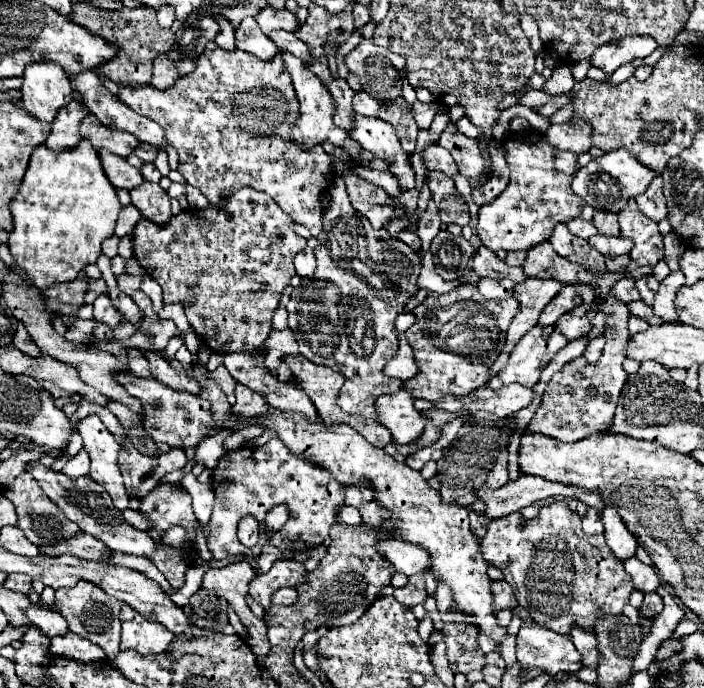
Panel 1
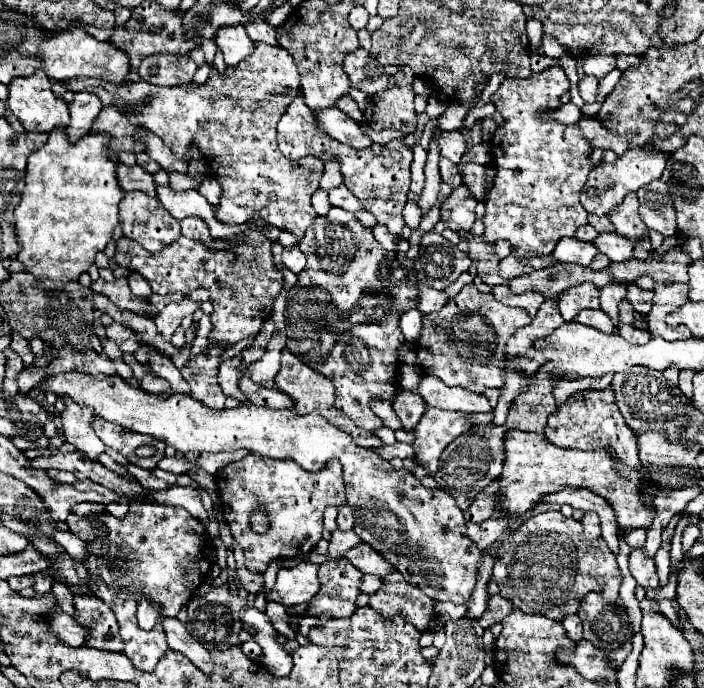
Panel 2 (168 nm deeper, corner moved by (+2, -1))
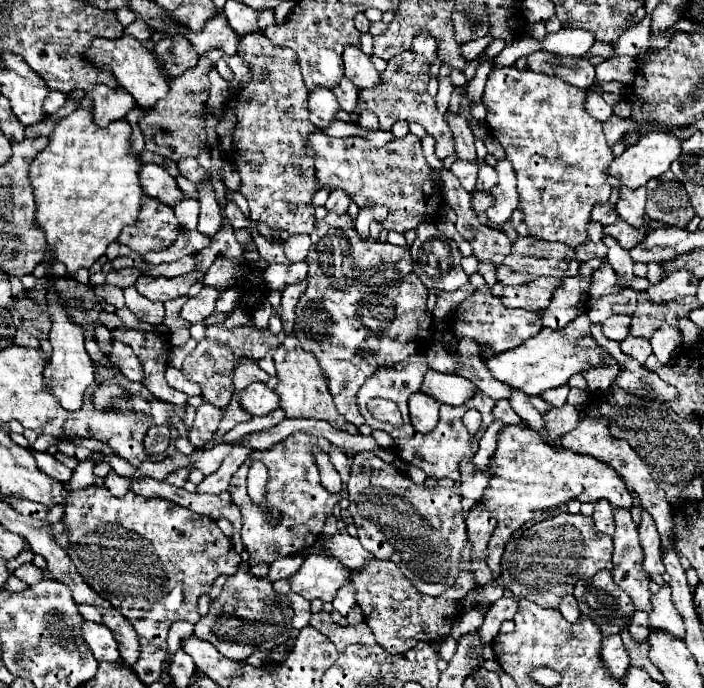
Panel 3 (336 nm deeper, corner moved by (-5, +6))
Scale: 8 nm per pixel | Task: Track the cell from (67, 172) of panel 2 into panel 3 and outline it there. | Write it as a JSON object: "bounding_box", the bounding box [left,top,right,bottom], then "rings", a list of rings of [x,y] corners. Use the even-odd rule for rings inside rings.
{"bounding_box":[30,107,144,275],"rings":[[[78,107],[72,115],[60,119],[60,121],[56,123],[56,127],[54,127],[54,131],[52,131],[52,135],[50,135],[50,143],[46,145],[46,149],[42,149],[42,153],[38,153],[38,157],[34,157],[34,161],[32,161],[32,165],[30,165],[30,183],[32,183],[32,187],[34,187],[34,199],[36,199],[36,225],[44,231],[48,251],[54,255],[54,259],[58,259],[58,261],[62,261],[62,263],[66,265],[68,275],[74,275],[74,273],[76,273],[78,269],[82,269],[82,267],[88,269],[96,259],[100,259],[100,257],[106,253],[106,247],[108,247],[112,241],[116,241],[118,233],[120,233],[126,225],[132,225],[134,219],[138,217],[140,201],[142,201],[142,195],[144,195],[144,193],[142,193],[142,187],[140,187],[140,183],[138,183],[140,159],[138,159],[136,155],[132,155],[130,149],[128,149],[130,133],[132,133],[132,129],[130,129],[130,125],[128,125],[126,119],[124,119],[124,121],[112,121],[108,127],[100,129],[100,127],[96,127],[96,125],[92,123],[92,111],[90,111],[90,109],[80,109],[80,107]]]}

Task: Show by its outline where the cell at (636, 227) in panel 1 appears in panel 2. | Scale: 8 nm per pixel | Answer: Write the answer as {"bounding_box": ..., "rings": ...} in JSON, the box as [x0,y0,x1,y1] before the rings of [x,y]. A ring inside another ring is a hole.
{"bounding_box":[609,192,651,260],"rings":[[[629,192],[625,196],[625,200],[615,206],[609,212],[609,218],[617,230],[619,236],[627,236],[633,244],[635,244],[635,258],[637,260],[647,260],[649,258],[649,248],[651,248],[651,240],[649,240],[649,230],[643,224],[643,220],[637,214],[639,202],[637,202],[637,194]]]}

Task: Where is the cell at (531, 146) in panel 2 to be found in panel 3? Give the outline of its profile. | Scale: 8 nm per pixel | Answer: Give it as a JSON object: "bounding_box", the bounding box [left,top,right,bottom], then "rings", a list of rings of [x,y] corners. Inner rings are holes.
{"bounding_box":[482,67,614,249],"rings":[[[514,67],[494,69],[492,75],[488,75],[482,97],[482,103],[488,107],[486,121],[492,137],[496,137],[496,141],[504,147],[506,159],[516,171],[520,195],[518,211],[524,213],[530,237],[538,237],[538,241],[560,241],[572,249],[588,239],[586,227],[590,223],[592,205],[606,203],[612,193],[606,167],[614,161],[614,155],[602,133],[602,123],[586,113],[584,101],[586,91],[562,81],[560,77],[534,73],[530,69],[518,71]]]}

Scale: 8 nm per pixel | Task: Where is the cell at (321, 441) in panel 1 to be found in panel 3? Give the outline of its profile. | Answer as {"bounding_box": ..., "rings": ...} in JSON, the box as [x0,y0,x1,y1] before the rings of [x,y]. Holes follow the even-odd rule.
{"bounding_box":[348,451,468,597],"rings":[[[360,451],[352,457],[348,501],[350,515],[358,527],[358,539],[370,553],[374,553],[376,559],[392,559],[398,569],[412,581],[412,585],[424,595],[438,597],[452,587],[460,573],[458,565],[462,563],[462,549],[468,543],[462,515],[462,495],[458,487],[416,485],[408,475],[402,475],[390,463],[376,457],[376,453]]]}

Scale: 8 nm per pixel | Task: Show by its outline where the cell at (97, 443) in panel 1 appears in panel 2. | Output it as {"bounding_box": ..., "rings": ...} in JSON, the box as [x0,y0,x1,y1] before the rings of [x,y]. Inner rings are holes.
{"bounding_box":[61,396,105,460],"rings":[[[61,396],[61,398],[65,402],[61,416],[65,442],[73,444],[77,450],[83,450],[83,454],[87,454],[89,460],[97,460],[99,454],[105,452],[105,444],[97,438],[95,430],[91,428],[93,410],[79,406],[69,396]]]}

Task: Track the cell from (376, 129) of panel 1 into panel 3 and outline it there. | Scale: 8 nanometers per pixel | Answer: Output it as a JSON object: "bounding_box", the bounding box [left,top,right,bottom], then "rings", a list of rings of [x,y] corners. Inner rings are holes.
{"bounding_box":[308,89,338,129],"rings":[[[314,89],[308,95],[308,111],[310,111],[310,121],[318,129],[326,129],[336,121],[338,115],[338,101],[330,89]]]}

